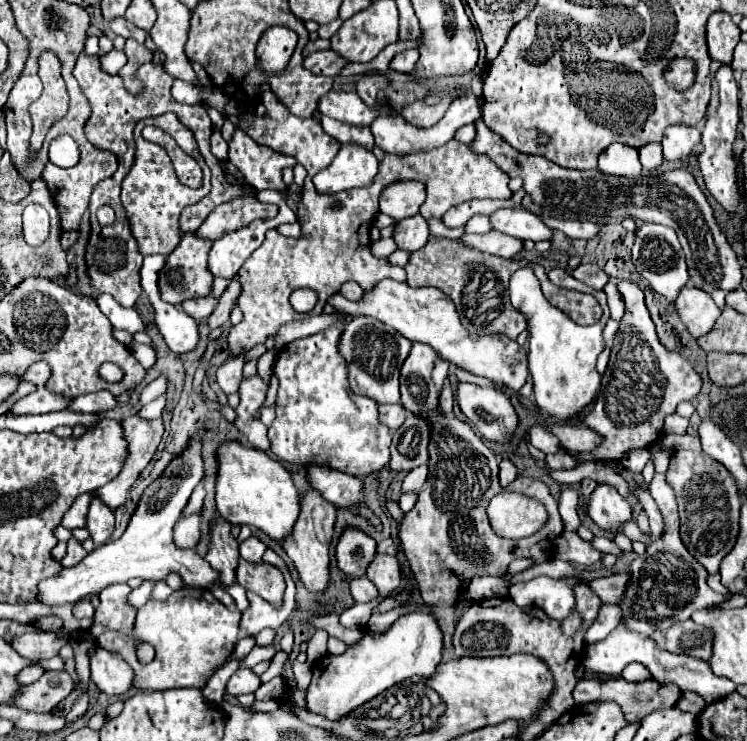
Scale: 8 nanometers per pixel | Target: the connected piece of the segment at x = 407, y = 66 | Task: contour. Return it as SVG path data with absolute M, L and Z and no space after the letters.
M405 50L405 52L399 52L391 60L391 68L399 70L399 72L411 72L415 68L417 60L419 60L419 52L417 50Z

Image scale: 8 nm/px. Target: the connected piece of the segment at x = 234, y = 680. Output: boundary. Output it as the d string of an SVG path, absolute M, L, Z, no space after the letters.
M239 668L227 682L227 694L239 696L239 694L253 694L261 686L261 678L247 668Z

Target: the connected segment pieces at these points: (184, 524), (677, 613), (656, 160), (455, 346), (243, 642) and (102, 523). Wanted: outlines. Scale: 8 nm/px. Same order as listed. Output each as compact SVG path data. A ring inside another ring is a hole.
M193 514L193 516L189 516L189 518L181 518L181 520L175 524L173 534L175 534L175 538L177 538L179 548L197 546L197 542L199 542L199 514Z
M655 474L653 482L649 486L649 492L663 514L665 530L655 542L651 542L647 546L643 556L637 556L631 562L631 578L627 582L621 602L619 602L619 608L623 614L623 624L629 630L639 632L643 636L651 636L653 632L667 632L667 628L671 624L687 620L695 610L701 610L701 608L707 608L713 604L721 604L727 598L731 598L731 594L721 596L721 594L715 594L707 586L707 570L701 564L697 564L697 560L683 546L680 538L677 502L675 502L675 496L673 496L669 484L665 482L665 474Z
M649 144L645 148L639 150L639 156L641 156L641 164L643 164L643 170L645 172L653 172L661 166L663 162L663 154L661 154L661 144Z
M381 280L375 286L375 290L365 292L363 300L359 302L349 302L341 294L331 296L327 302L337 312L373 316L385 322L387 326L395 328L407 340L429 344L443 360L471 374L491 378L495 382L509 386L511 390L519 390L527 382L527 376L529 376L527 350L507 336L487 334L487 336L477 338L475 334L471 334L467 328L463 328L459 314L453 302L449 300L449 296L443 294L439 288L411 288L395 280Z
M249 636L243 637L240 639L231 656L229 656L229 660L233 659L243 659L255 646L255 638L251 638Z
M93 498L89 512L87 512L87 530L95 542L95 546L103 546L111 532L113 532L113 524L115 524L115 514L109 506L105 506L99 498Z

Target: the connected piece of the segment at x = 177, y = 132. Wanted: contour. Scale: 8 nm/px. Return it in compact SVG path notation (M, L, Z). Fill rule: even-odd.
M171 112L163 114L163 116L155 116L155 118L143 118L139 120L139 124L135 126L135 144L137 144L137 152L135 152L135 164L131 168L131 172L127 174L127 178L123 180L123 190L121 190L121 200L123 200L123 206L129 214L129 220L131 220L131 232L133 236L137 238L137 244L139 244L139 250L147 256L147 254L169 254L175 250L175 246L179 244L181 240L181 232L179 232L179 214L185 206L191 206L195 202L199 202L203 196L207 196L207 192L211 190L211 170L209 166L205 164L199 148L197 148L197 142L195 142L195 136L193 132L183 126L179 122L179 118ZM147 124L155 124L159 128L163 128L165 132L169 132L173 136L175 142L181 144L181 148L193 156L199 166L203 168L203 184L201 188L193 190L185 184L179 182L173 166L171 166L171 160L167 156L167 152L157 146L157 144L151 144L147 142L143 136L141 136L141 130L147 126Z

